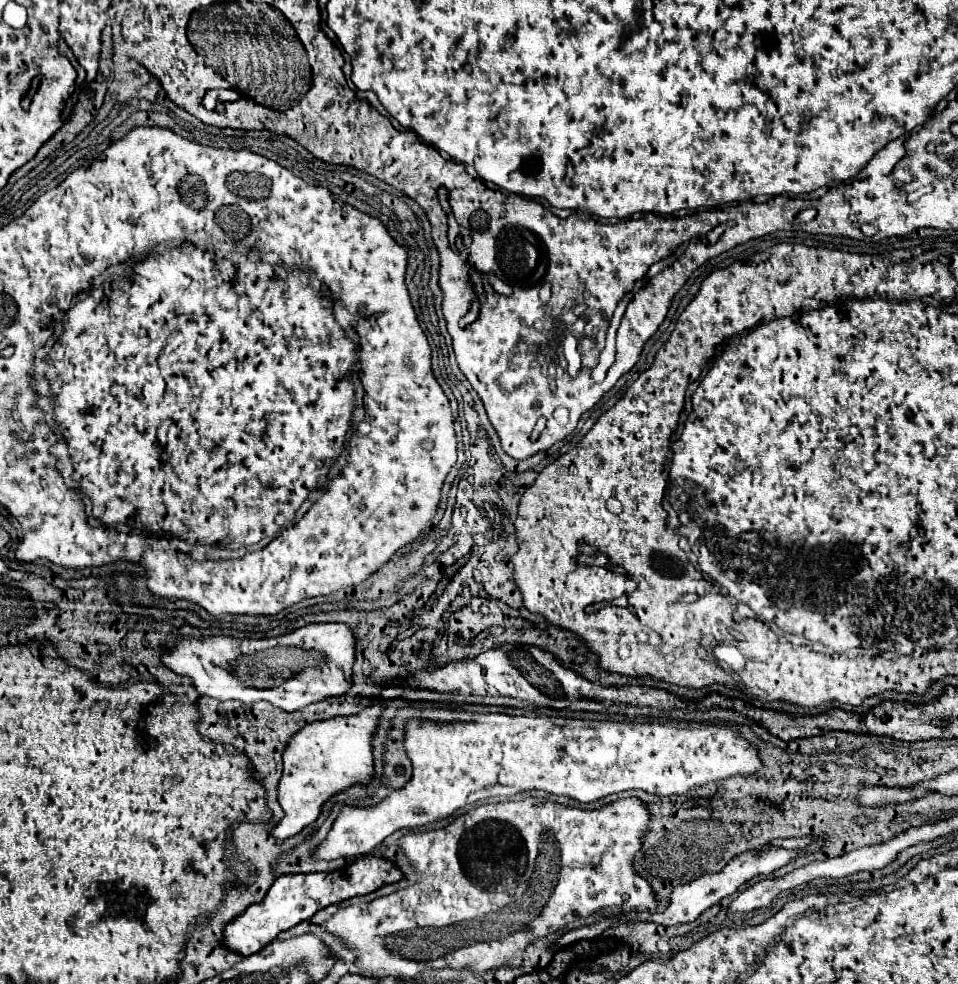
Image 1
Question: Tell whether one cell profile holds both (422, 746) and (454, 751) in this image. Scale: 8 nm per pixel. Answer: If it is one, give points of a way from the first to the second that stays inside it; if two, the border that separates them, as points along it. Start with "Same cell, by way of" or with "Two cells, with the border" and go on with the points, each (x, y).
Same cell, by way of (452, 748)

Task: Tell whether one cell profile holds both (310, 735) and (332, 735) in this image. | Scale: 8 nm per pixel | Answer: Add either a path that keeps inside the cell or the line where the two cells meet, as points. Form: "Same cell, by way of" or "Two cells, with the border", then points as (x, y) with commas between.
Same cell, by way of (321, 737)

